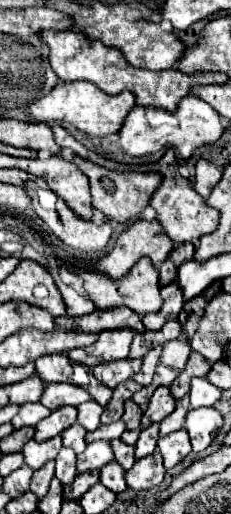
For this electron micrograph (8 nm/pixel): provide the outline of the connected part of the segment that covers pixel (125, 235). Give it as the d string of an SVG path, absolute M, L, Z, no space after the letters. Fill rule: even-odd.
M137 220L127 230L123 230L115 242L115 248L101 256L95 268L109 278L119 278L129 272L129 268L143 256L151 258L155 266L165 262L173 250L173 240L163 232L159 220Z

